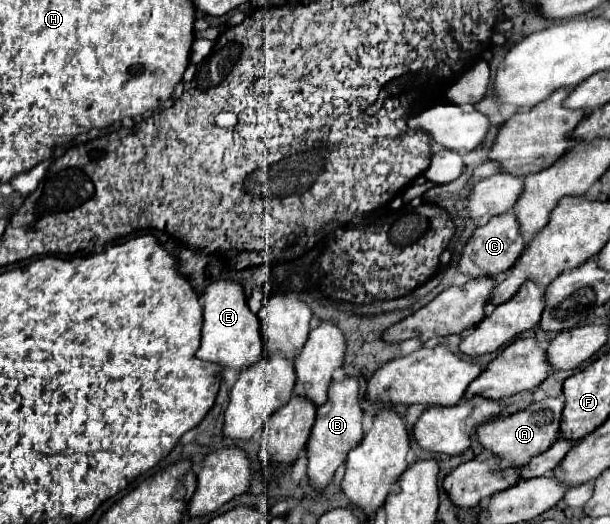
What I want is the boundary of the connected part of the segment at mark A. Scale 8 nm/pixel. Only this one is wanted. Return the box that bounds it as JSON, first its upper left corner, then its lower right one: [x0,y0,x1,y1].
[476,396,564,466]

